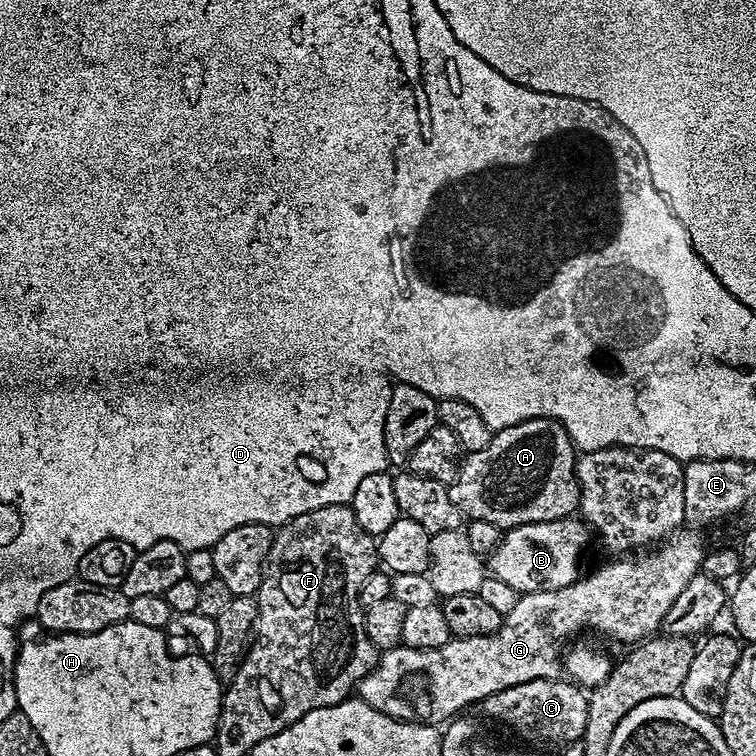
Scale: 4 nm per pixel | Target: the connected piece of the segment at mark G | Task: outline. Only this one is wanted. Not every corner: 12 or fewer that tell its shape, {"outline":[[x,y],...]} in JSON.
{"outline":[[695,527],[523,593],[489,636],[401,646],[359,699],[440,726],[557,679],[564,640],[661,631],[701,571]]}

